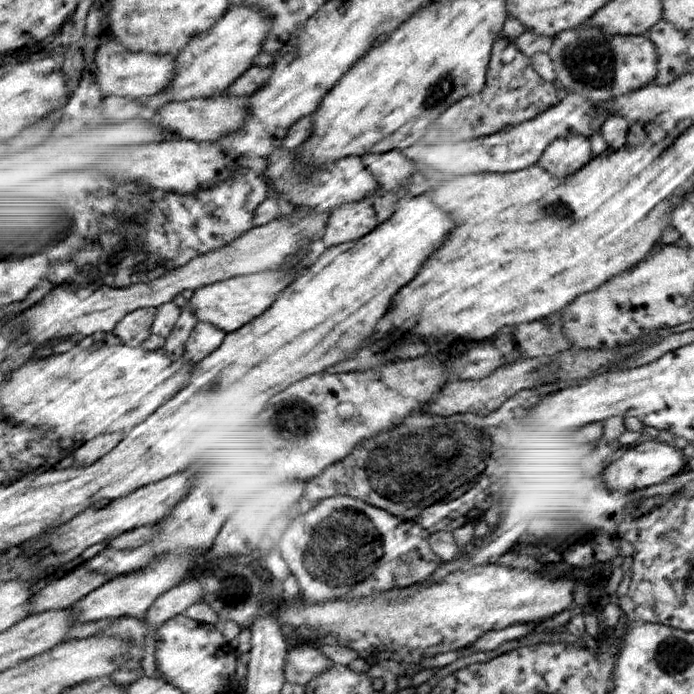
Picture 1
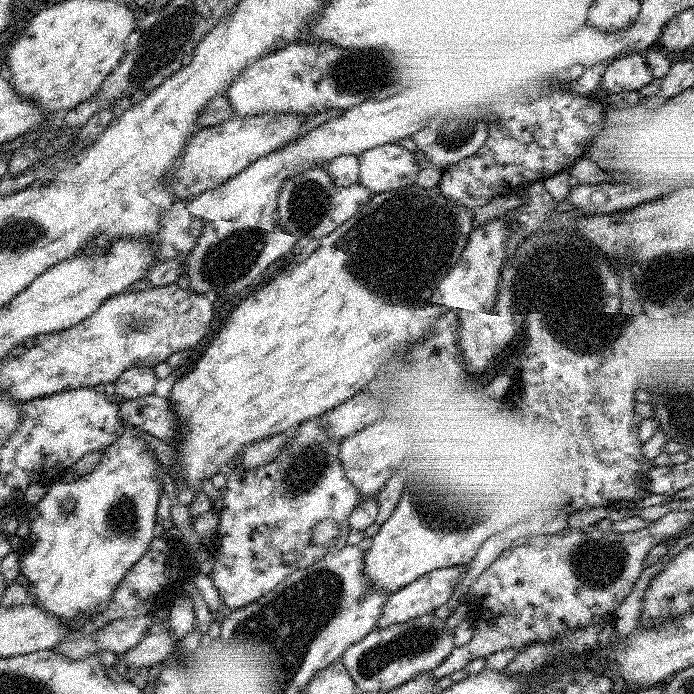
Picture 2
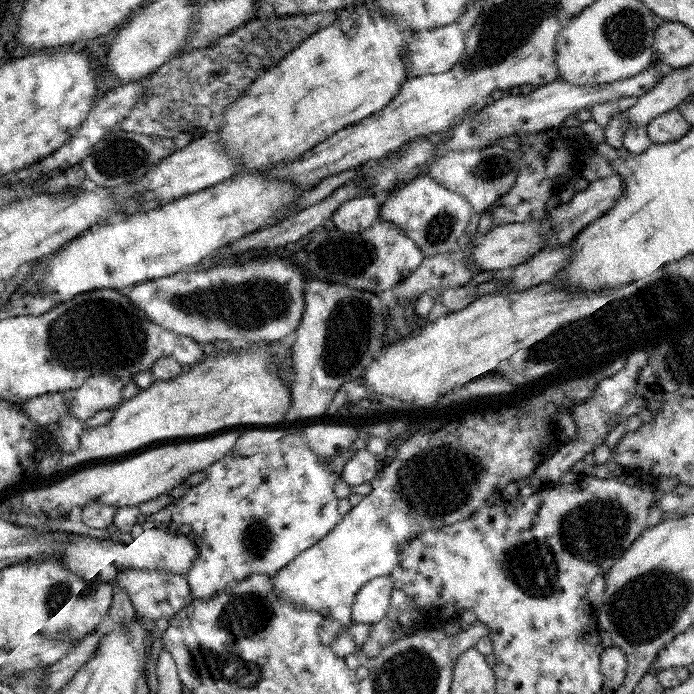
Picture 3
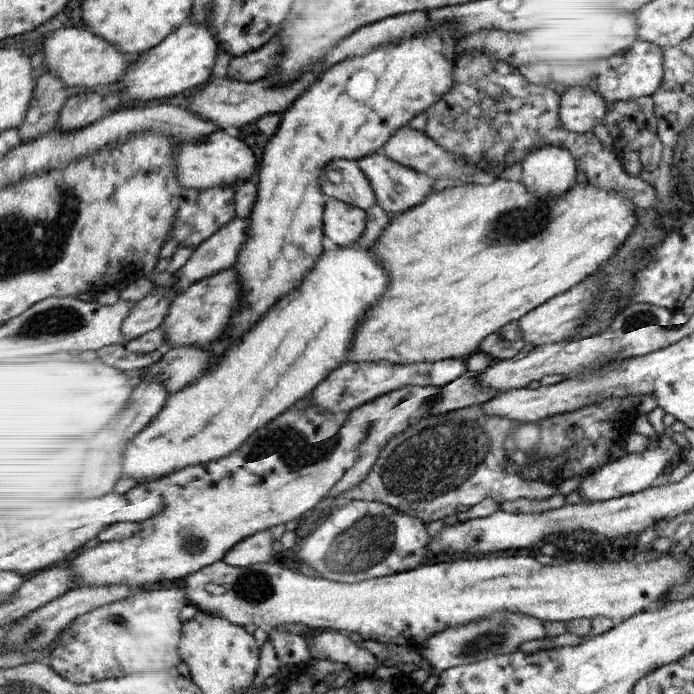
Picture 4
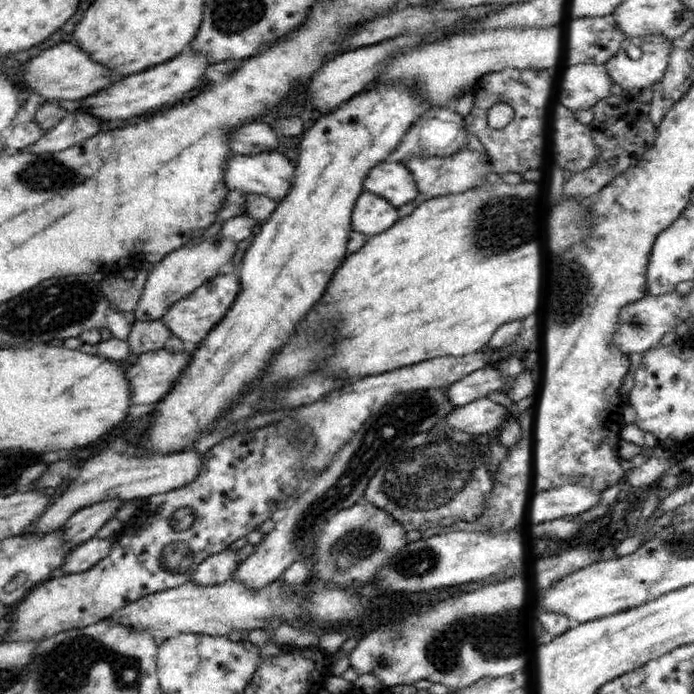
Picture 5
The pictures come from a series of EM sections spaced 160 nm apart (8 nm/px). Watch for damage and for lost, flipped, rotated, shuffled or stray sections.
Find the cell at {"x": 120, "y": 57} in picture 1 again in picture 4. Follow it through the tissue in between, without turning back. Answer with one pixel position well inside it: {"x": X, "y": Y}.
{"x": 77, "y": 55}

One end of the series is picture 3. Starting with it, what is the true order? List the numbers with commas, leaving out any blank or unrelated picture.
3, 2, 5, 4, 1

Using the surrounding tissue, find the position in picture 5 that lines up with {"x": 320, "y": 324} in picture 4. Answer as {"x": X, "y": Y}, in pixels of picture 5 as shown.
{"x": 341, "y": 319}

